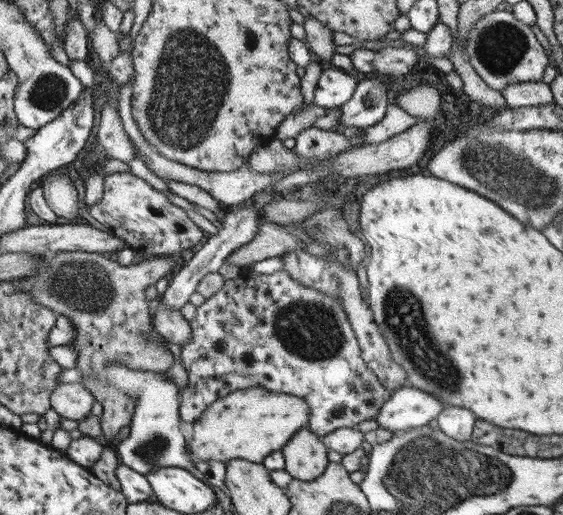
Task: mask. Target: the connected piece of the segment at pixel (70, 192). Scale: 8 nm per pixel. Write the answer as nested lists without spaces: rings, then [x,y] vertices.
[[[51,175],[46,178],[42,187],[46,202],[62,221],[80,220],[80,202],[73,175]]]

